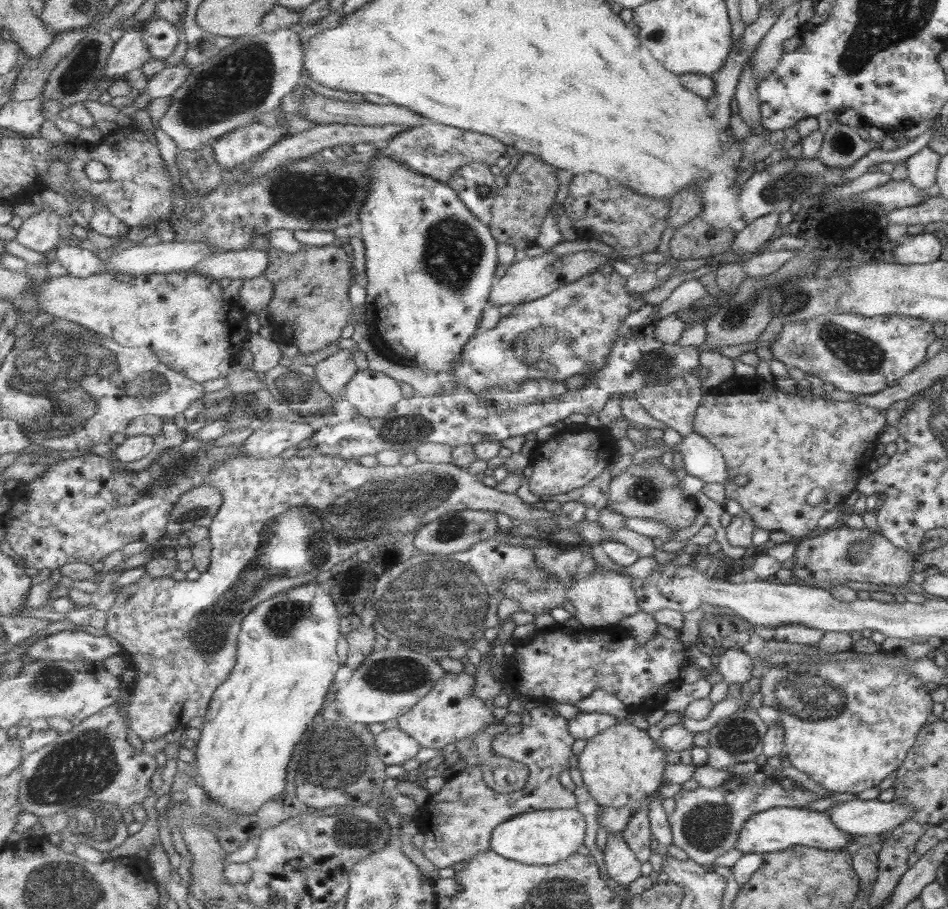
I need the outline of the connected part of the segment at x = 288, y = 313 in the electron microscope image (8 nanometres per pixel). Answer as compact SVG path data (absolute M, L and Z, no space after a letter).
M305 245L299 253L269 250L269 265L264 276L274 285L274 296L267 309L267 318L272 327L279 328L283 334L289 334L285 336L285 344L291 342L300 354L309 355L325 350L341 338L343 328L351 323L354 310L350 302L350 288L353 286L352 269L349 256L343 247Z

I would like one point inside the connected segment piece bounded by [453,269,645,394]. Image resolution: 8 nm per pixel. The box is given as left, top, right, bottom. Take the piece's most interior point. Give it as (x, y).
(572, 331)

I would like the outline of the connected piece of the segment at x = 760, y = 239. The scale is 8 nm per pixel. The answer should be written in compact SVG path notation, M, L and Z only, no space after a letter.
M769 212L762 217L754 218L743 227L743 230L736 232L730 245L733 256L736 254L740 258L743 252L753 252L761 244L767 243L775 228L778 227L780 213Z

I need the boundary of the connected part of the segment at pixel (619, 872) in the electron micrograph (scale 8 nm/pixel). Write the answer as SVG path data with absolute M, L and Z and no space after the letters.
M608 833L603 853L608 874L616 883L627 886L643 876L642 862L627 844L624 833Z

